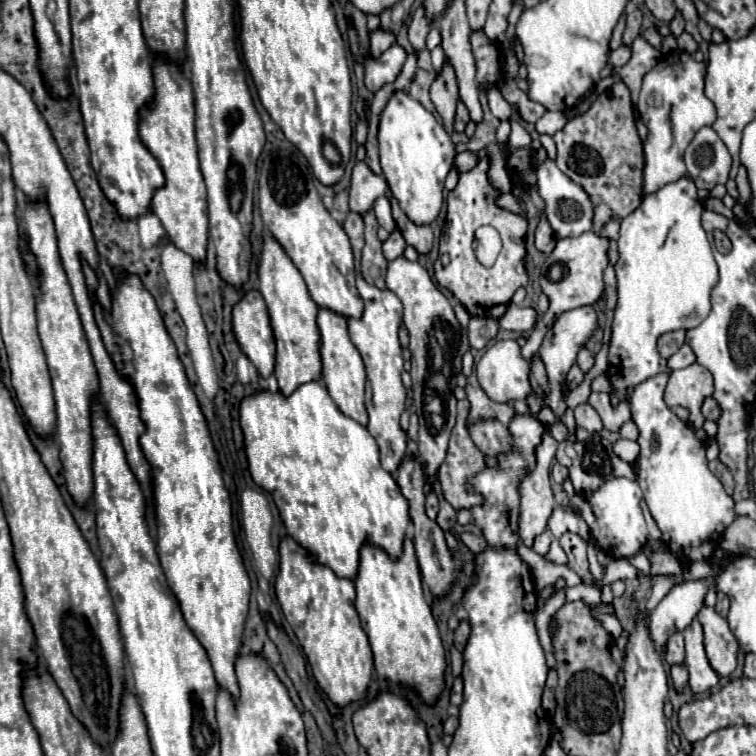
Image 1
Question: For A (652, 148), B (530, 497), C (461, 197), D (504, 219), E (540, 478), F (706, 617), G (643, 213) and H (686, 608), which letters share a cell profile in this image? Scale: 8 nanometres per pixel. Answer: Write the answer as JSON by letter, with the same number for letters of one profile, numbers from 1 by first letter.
{"A":1,"B":2,"C":3,"D":3,"E":2,"F":4,"G":5,"H":6}

